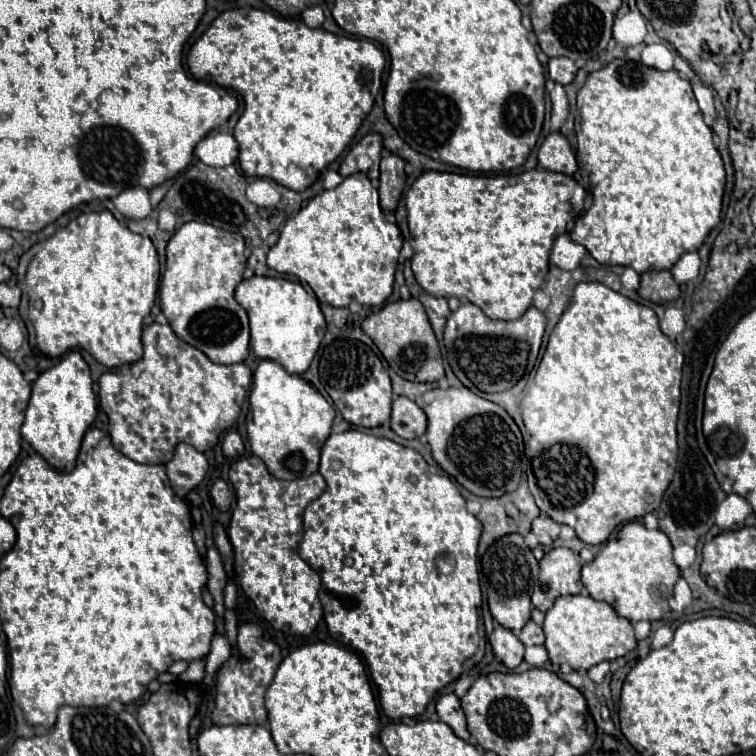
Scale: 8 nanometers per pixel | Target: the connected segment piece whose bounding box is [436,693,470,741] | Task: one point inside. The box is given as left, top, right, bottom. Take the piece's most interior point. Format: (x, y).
(448, 708)

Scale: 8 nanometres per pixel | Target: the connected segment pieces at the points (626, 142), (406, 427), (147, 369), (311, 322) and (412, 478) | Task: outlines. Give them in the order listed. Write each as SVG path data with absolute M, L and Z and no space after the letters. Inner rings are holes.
M614 59L606 67L594 71L588 75L584 87L578 91L576 107L578 110L577 125L579 131L576 132L577 145L576 157L580 165L588 171L590 175L591 193L594 195L592 207L586 211L584 217L580 217L574 223L574 229L570 233L574 243L580 243L588 249L588 253L602 265L624 265L632 267L638 273L646 273L648 269L670 269L684 253L698 251L700 245L704 243L706 235L720 223L720 211L722 211L722 197L724 197L724 187L726 187L726 173L722 165L722 157L714 145L712 139L712 129L704 123L702 111L696 103L692 85L678 75L676 69L672 71L658 71L652 67L646 67L642 63L630 61L630 59Z
M396 397L392 403L391 429L402 439L418 439L426 433L426 413L408 397Z
M152 323L142 333L144 355L128 373L100 375L100 407L108 415L112 445L136 463L166 465L180 441L206 451L238 419L252 371L244 363L218 365L200 349L180 341L170 325Z
M250 277L238 283L236 301L250 317L250 345L260 359L280 363L288 373L302 375L326 333L326 321L320 311L318 299L310 295L298 281L284 277Z
M350 429L340 435L332 433L328 437L328 441L322 445L320 473L326 479L326 491L316 501L312 501L304 511L304 537L302 537L302 543L298 545L298 553L322 579L322 585L324 585L322 589L326 593L320 593L320 601L324 607L324 619L328 623L328 631L344 647L360 651L370 678L378 689L380 707L386 717L390 717L390 719L418 717L424 713L428 701L432 699L432 695L438 689L446 687L448 683L452 683L460 677L464 661L476 654L482 639L481 635L485 634L484 630L479 630L480 624L482 624L479 614L482 591L478 569L478 545L482 525L472 513L468 513L458 485L439 465L434 469L428 461L424 461L424 457L418 451L398 445L384 437L374 437L374 435L362 433L358 429Z

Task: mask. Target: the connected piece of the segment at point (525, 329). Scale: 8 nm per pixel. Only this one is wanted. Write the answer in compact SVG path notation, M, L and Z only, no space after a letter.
M464 303L448 317L444 329L444 347L448 363L458 377L462 371L480 391L498 393L514 387L528 367L536 363L540 343L546 329L546 317L536 307L530 307L516 321L494 321L474 303Z

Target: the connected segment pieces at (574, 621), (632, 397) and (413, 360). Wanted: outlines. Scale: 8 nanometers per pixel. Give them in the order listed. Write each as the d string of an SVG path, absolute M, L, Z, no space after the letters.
M566 595L558 597L554 607L546 611L544 619L546 649L554 665L568 663L572 669L590 669L602 661L612 661L626 655L636 647L636 637L632 623L620 617L612 605L596 601L588 595Z
M578 283L576 285L572 305L564 311L562 319L554 327L554 331L548 339L546 353L544 353L544 357L540 361L540 367L536 371L536 377L534 377L536 391L540 393L540 397L526 395L520 403L520 409L522 409L522 415L524 415L524 427L528 431L526 455L532 461L536 483L544 491L544 495L534 495L536 505L540 507L542 513L546 513L548 517L552 517L558 523L570 525L584 543L600 545L610 537L610 533L616 527L620 527L620 525L624 525L624 523L628 523L636 517L642 517L644 513L652 513L654 509L658 509L658 505L662 501L662 495L664 495L666 487L670 485L670 481L674 477L674 471L677 469L677 419L680 407L683 364L683 354L676 351L672 341L660 331L658 317L650 307L640 305L640 303L608 289L602 283Z
M410 297L408 301L400 299L394 303L388 303L378 313L368 315L362 323L362 331L376 343L376 347L380 349L388 365L402 379L436 383L438 379L444 377L444 365L442 365L442 353L440 353L438 341L430 327L428 315L416 297Z

